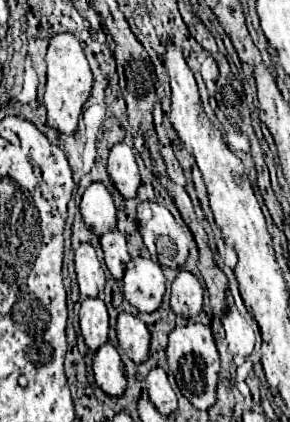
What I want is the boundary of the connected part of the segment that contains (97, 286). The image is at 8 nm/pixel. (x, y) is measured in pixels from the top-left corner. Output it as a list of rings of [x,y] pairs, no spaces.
[[[82,242],[76,248],[74,264],[76,264],[80,294],[82,296],[98,296],[104,290],[106,276],[104,276],[104,270],[102,270],[100,262],[98,262],[96,250],[90,242]]]

